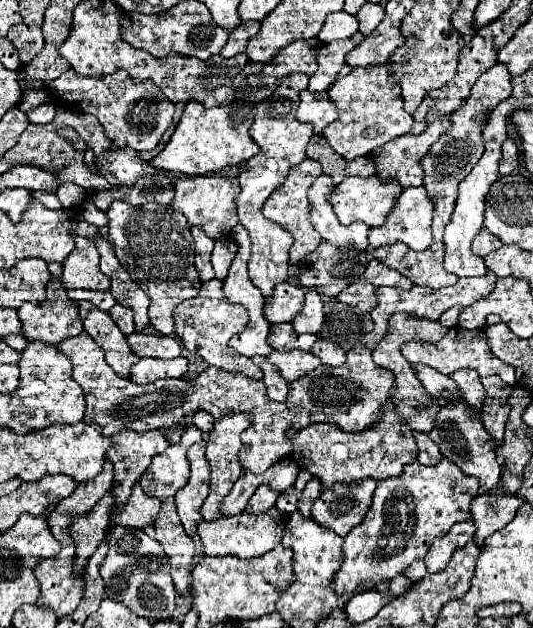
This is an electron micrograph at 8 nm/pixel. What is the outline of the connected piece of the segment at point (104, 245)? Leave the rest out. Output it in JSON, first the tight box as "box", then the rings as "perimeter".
{"box":[93,235,149,331],"perimeter":[[[97,235],[93,239],[95,247],[101,253],[101,271],[111,279],[111,295],[117,299],[117,303],[131,307],[135,313],[135,325],[137,331],[143,331],[143,327],[149,323],[147,317],[147,307],[149,307],[149,297],[145,291],[129,277],[129,273],[121,267],[121,263],[115,257],[111,241],[107,241],[103,235]]]}

